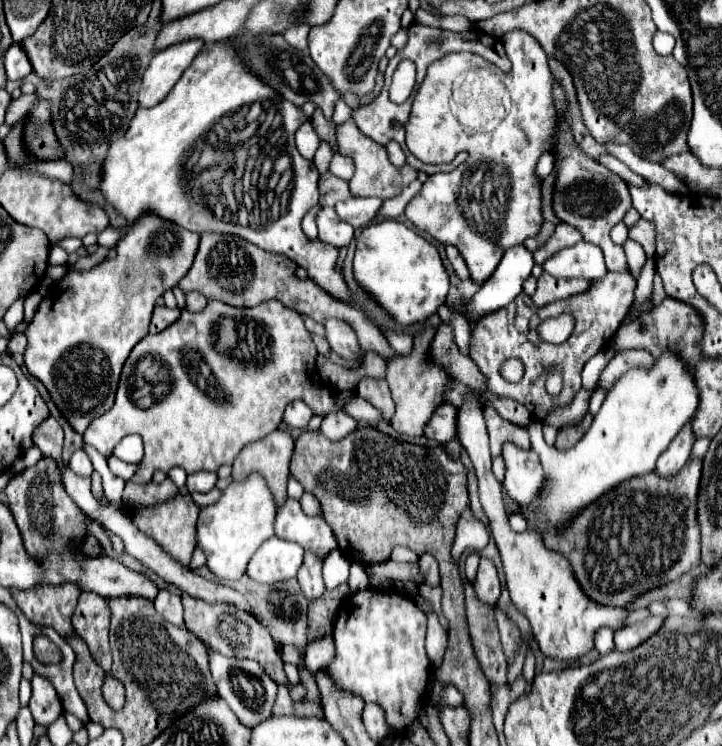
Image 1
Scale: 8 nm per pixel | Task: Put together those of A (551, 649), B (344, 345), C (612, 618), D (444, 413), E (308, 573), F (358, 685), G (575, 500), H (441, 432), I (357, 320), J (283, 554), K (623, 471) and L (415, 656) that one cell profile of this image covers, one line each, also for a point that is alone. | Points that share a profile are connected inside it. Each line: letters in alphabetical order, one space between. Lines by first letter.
A C
B
D H
E
F L
G K
I
J

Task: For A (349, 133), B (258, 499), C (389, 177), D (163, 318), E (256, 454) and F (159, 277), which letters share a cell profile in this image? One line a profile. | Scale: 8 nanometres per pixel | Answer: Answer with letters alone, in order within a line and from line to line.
A C
B
D
E
F

